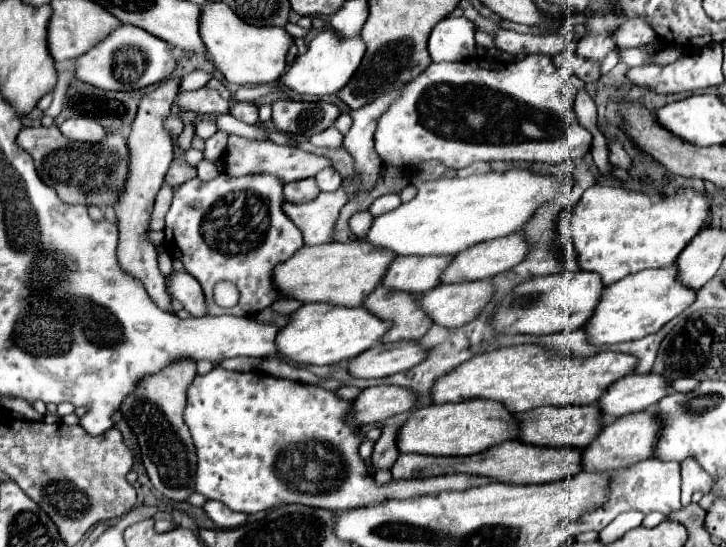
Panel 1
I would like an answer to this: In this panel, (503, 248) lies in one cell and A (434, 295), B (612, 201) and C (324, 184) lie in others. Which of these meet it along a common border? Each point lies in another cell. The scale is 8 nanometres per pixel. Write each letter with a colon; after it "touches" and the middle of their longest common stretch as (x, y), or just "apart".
A: touches (465, 281)
B: apart
C: apart

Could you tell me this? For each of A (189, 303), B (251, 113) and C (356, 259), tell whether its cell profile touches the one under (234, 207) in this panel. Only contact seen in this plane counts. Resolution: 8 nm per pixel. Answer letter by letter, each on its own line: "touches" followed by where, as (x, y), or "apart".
A: touches (201, 288)
B: apart
C: touches (277, 264)

